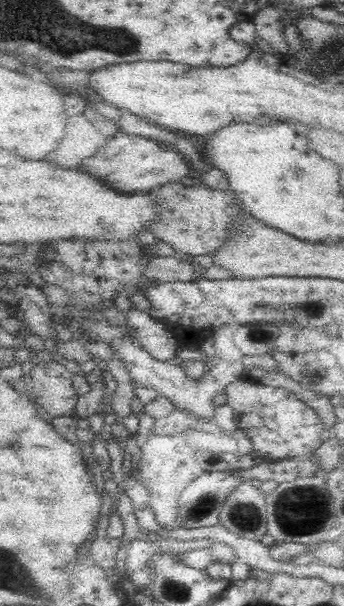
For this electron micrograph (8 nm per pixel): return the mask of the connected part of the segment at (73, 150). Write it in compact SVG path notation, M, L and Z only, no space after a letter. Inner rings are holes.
M83 115L70 117L64 137L46 159L64 169L77 169L83 159L94 155L106 140Z

